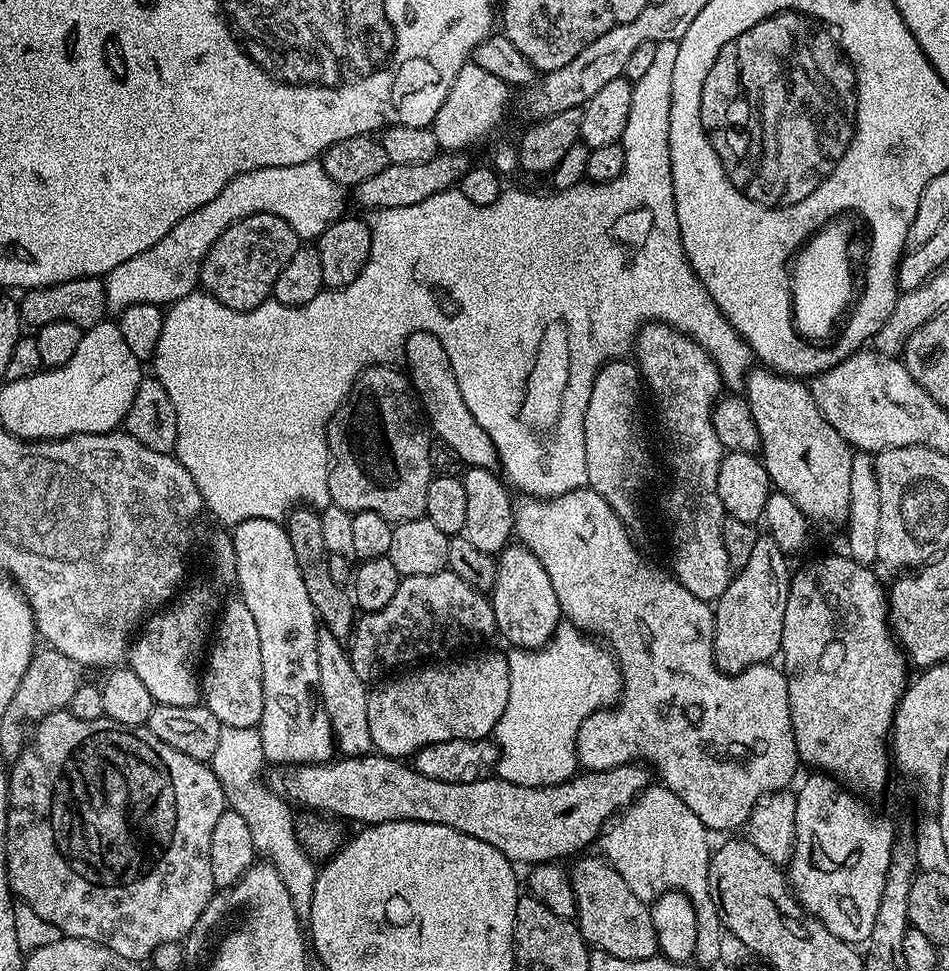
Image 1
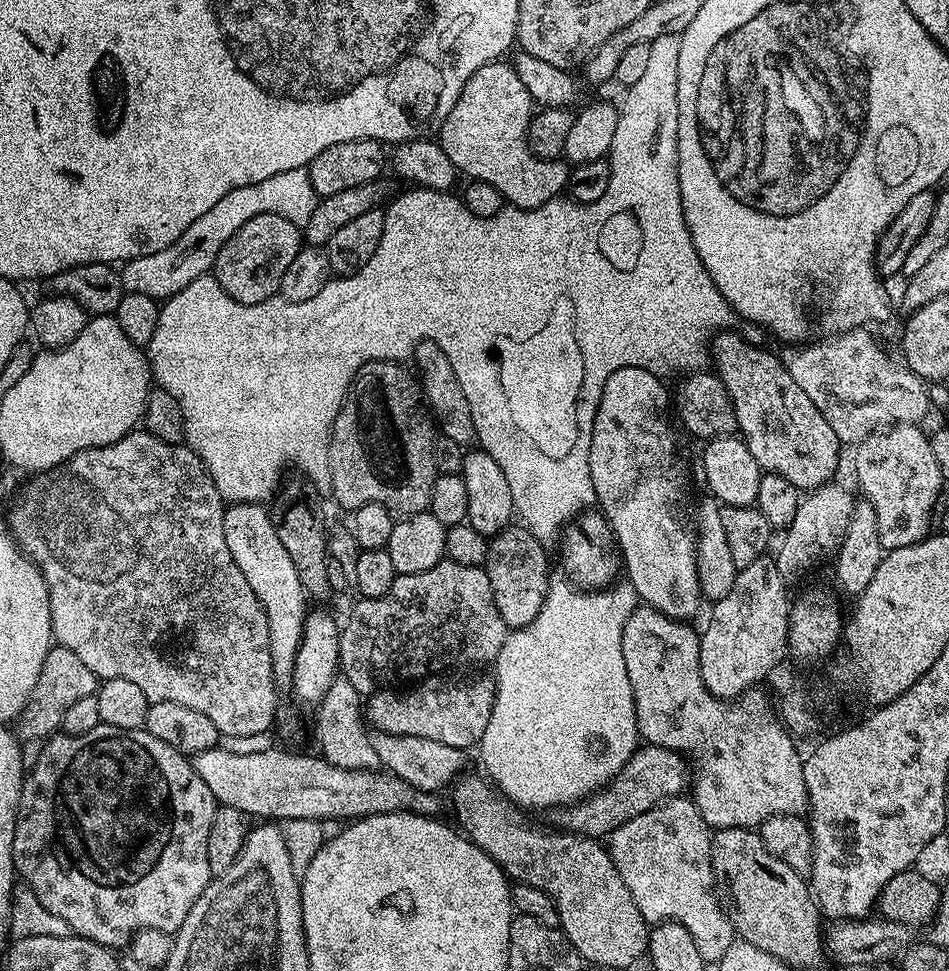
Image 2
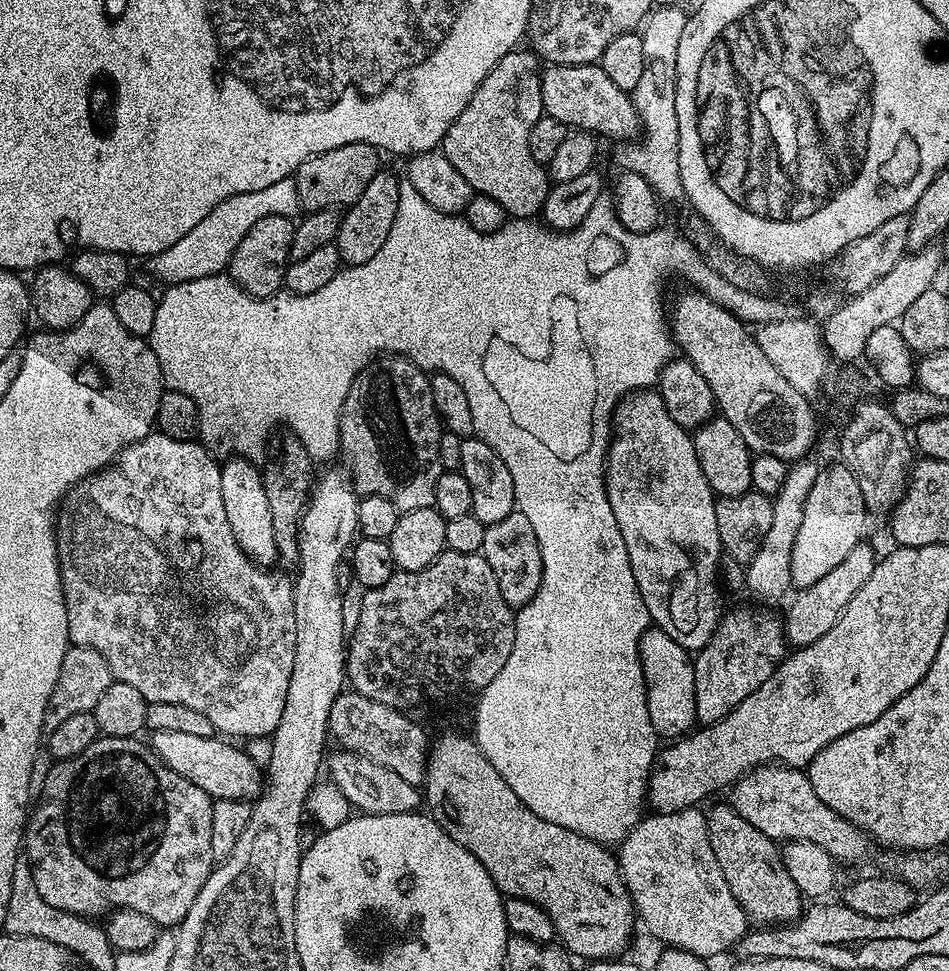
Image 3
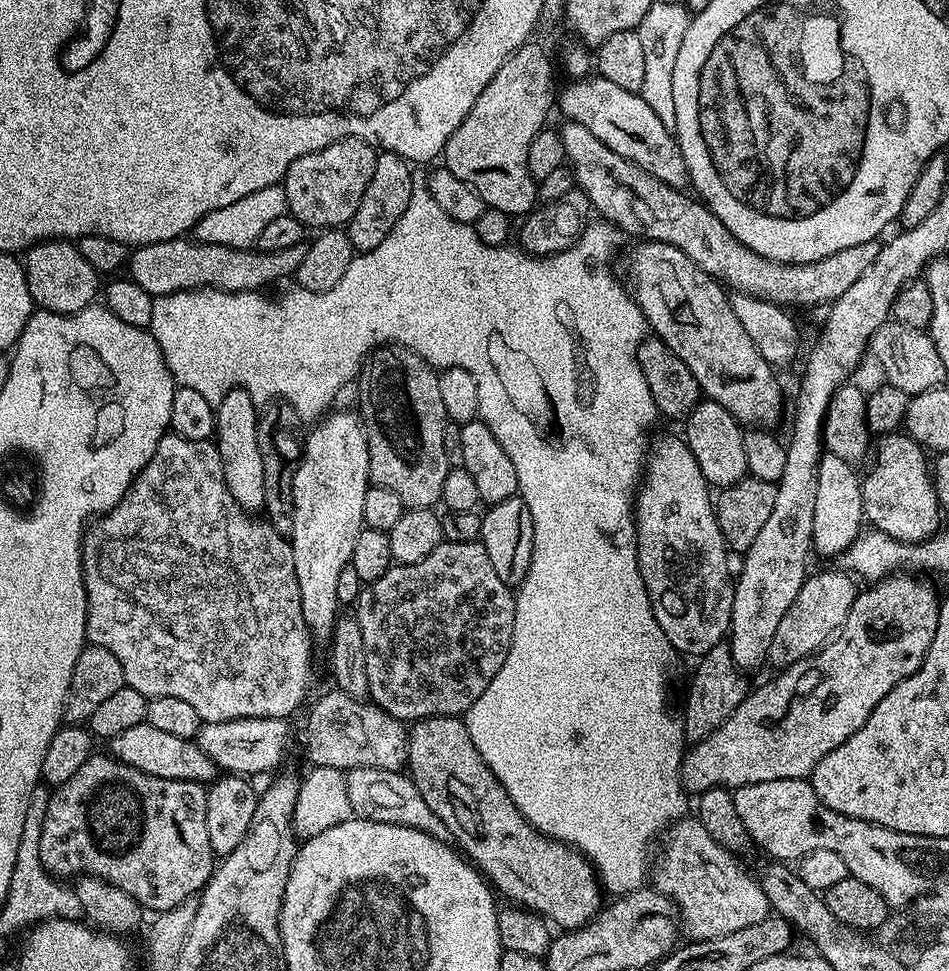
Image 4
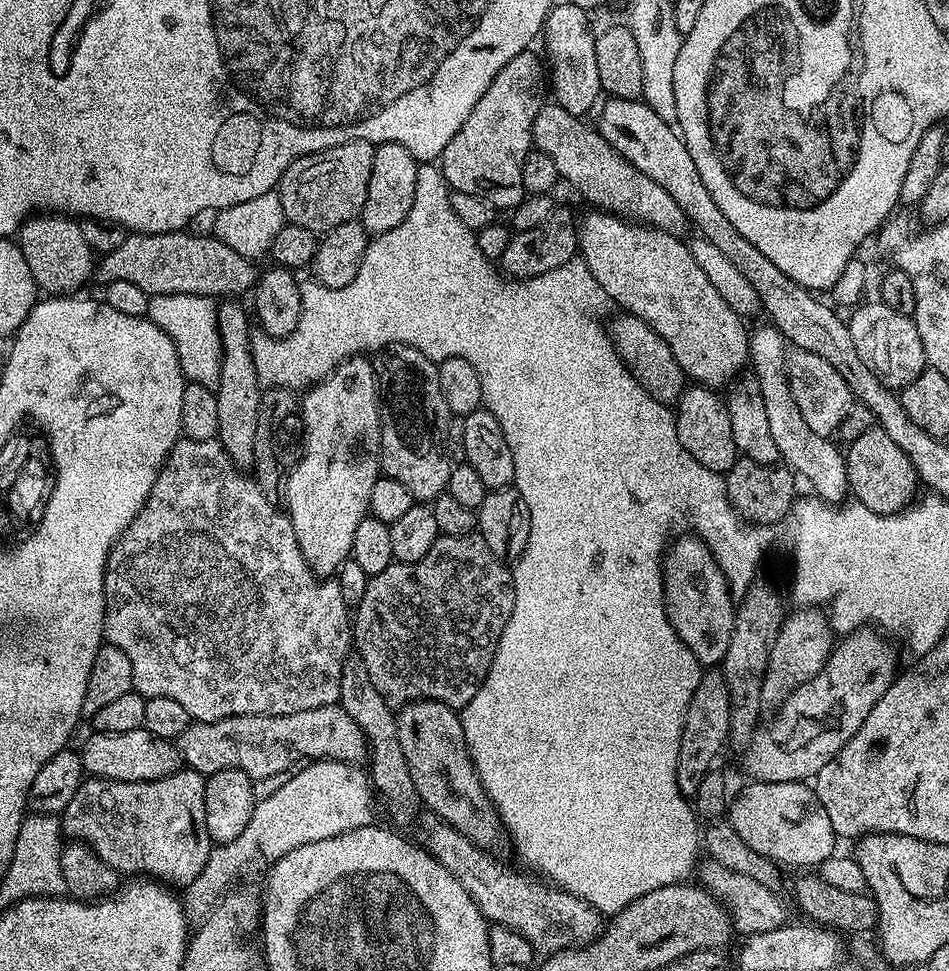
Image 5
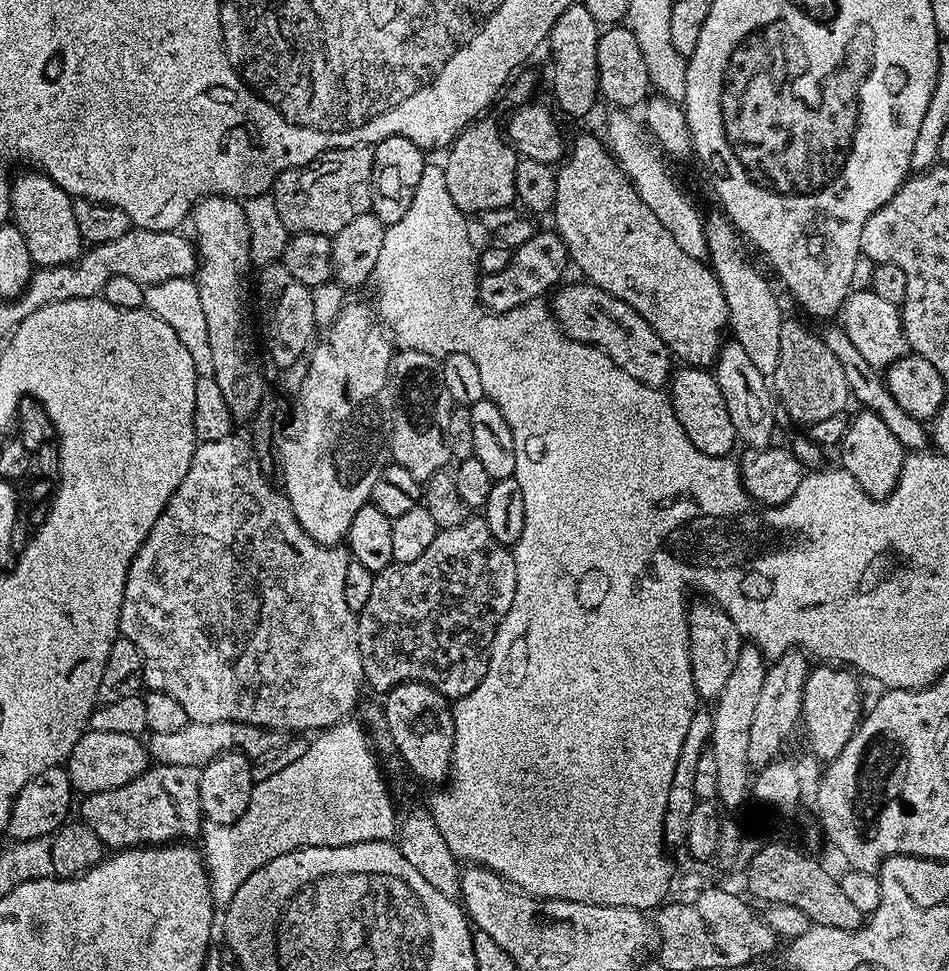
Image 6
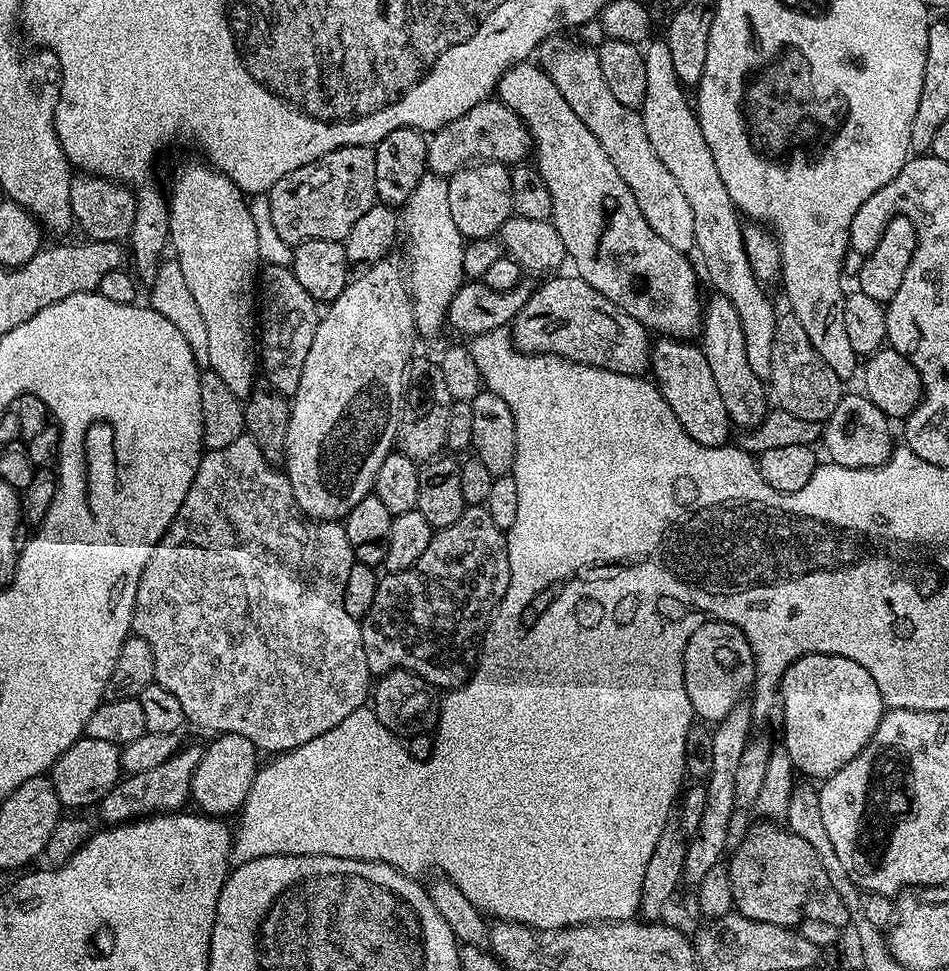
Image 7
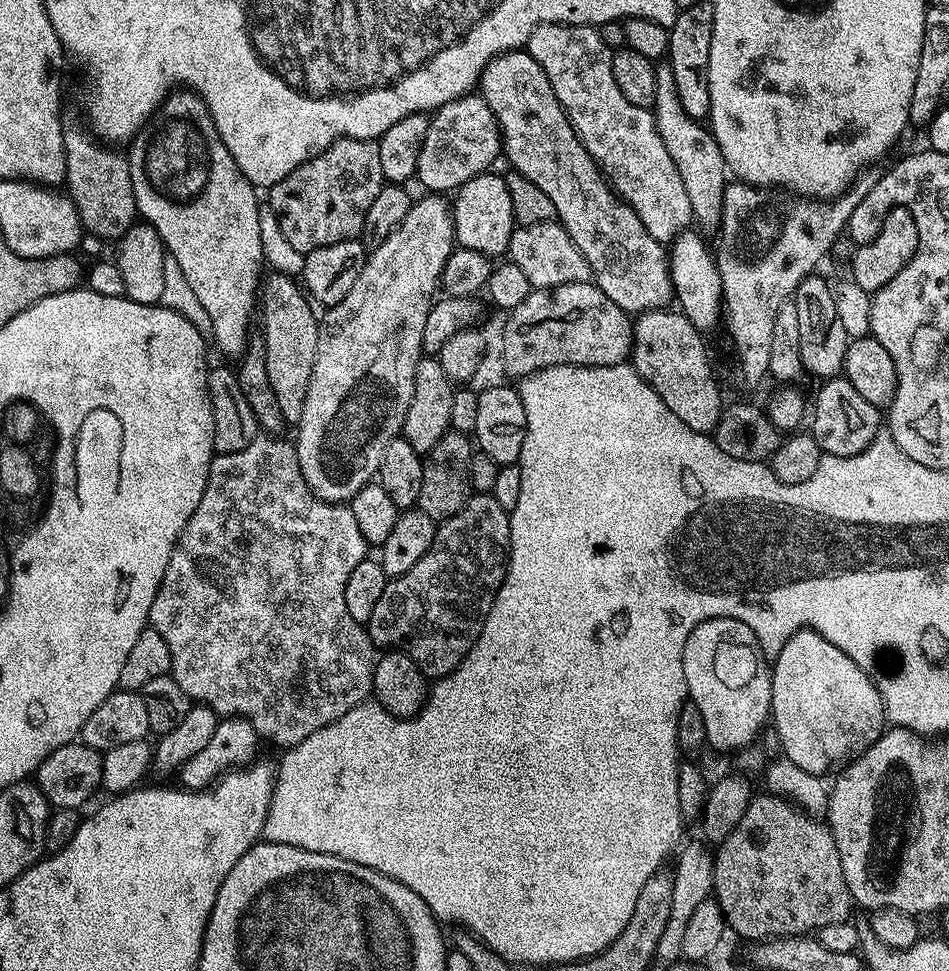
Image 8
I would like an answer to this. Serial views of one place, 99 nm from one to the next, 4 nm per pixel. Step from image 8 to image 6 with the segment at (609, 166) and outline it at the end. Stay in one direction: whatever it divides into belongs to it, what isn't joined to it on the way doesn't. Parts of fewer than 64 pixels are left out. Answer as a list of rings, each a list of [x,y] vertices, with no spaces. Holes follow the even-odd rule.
[[[624,110],[609,111],[608,136],[606,135],[606,147],[611,152],[620,169],[628,175],[628,181],[634,186],[638,198],[650,206],[654,218],[670,230],[674,242],[678,242],[684,253],[690,254],[690,258],[704,260],[708,254],[708,243],[704,233],[704,216],[694,205],[688,201],[688,196],[676,185],[674,177],[668,173],[664,166],[661,153],[654,147],[649,133],[642,127],[639,119],[631,120],[629,113]]]

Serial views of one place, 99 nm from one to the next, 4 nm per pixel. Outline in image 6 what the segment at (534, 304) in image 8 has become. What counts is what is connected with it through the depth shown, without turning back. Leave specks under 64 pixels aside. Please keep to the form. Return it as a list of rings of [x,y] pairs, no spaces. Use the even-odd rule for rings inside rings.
[[[565,283],[555,289],[550,307],[560,329],[571,340],[601,348],[612,359],[614,366],[626,370],[630,378],[651,388],[663,389],[674,371],[674,357],[668,351],[666,342],[654,334],[650,322],[646,322],[646,318],[639,316],[629,304],[614,298],[609,292],[603,292],[597,284],[583,283]]]

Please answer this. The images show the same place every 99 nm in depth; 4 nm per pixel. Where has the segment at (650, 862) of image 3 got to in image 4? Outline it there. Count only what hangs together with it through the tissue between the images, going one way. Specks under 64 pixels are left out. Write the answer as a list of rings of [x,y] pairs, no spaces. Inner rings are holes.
[[[700,819],[678,820],[667,829],[666,835],[660,861],[654,864],[654,884],[678,909],[683,935],[685,932],[689,941],[722,938],[722,934],[746,930],[746,926],[754,926],[770,915],[759,879],[747,876],[736,865],[732,857],[735,855],[706,834],[706,826],[702,826]]]

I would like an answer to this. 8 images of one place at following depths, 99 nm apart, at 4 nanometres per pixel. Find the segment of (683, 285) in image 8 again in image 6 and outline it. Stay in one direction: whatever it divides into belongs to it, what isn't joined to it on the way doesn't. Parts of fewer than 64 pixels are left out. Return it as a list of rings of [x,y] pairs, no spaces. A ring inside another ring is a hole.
[[[735,338],[721,344],[720,354],[717,356],[714,365],[714,375],[722,390],[722,399],[726,401],[726,411],[730,414],[730,422],[734,422],[737,441],[749,448],[769,447],[773,443],[772,431],[776,428],[776,412],[778,413],[777,405],[774,403],[774,392],[769,381],[760,373],[758,366],[754,366],[754,362],[750,362],[746,350],[743,346],[738,346]]]

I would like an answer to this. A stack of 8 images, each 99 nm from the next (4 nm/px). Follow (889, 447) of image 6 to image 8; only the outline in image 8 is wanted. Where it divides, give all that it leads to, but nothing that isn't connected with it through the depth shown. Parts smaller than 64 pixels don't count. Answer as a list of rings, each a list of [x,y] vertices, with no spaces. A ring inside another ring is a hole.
[[[843,375],[825,379],[821,384],[824,385],[816,392],[816,405],[810,408],[810,431],[821,453],[829,456],[862,454],[882,430],[881,409],[870,406]]]

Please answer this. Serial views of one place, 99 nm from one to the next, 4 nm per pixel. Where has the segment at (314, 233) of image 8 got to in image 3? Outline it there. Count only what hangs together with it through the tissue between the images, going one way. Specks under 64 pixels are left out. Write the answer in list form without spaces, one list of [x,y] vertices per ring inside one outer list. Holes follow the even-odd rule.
[[[347,144],[334,150],[326,150],[322,154],[308,156],[306,162],[294,173],[296,189],[301,205],[308,212],[317,212],[334,208],[346,210],[358,198],[362,198],[362,190],[370,186],[376,173],[381,171],[381,153],[369,144]]]

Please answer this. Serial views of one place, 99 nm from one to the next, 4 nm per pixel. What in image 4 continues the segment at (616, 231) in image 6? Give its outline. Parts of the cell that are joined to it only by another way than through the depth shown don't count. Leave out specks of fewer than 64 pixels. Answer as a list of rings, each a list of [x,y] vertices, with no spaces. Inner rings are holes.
[[[647,238],[641,241],[628,252],[628,276],[632,279],[630,291],[655,339],[662,341],[674,355],[682,358],[690,374],[694,374],[701,393],[707,399],[718,402],[718,406],[726,406],[726,410],[730,410],[732,417],[740,421],[741,425],[753,426],[758,430],[775,429],[784,406],[780,388],[776,385],[776,376],[772,373],[775,372],[773,365],[768,364],[766,358],[758,354],[758,346],[750,342],[742,322],[738,322],[734,315],[729,293],[719,280],[694,266],[694,262],[690,262],[690,258],[686,258],[678,246]]]

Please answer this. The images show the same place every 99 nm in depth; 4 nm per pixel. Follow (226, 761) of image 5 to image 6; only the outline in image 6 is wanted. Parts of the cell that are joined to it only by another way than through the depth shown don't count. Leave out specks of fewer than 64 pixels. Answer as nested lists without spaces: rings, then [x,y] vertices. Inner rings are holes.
[[[223,720],[222,722],[190,722],[182,730],[173,730],[170,734],[151,733],[147,737],[148,755],[156,764],[170,766],[194,766],[203,768],[214,758],[227,752],[241,752],[249,758],[268,756],[280,743],[286,740],[285,733],[259,728],[246,722]]]

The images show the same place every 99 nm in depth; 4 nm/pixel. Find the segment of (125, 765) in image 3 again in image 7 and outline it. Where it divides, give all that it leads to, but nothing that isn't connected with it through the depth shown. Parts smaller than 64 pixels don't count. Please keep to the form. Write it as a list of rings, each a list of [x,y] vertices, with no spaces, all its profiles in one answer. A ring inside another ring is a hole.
[[[185,743],[162,766],[154,766],[154,770],[146,770],[142,774],[125,775],[120,783],[115,784],[100,800],[98,811],[105,816],[109,825],[126,824],[130,820],[147,818],[153,814],[179,812],[189,803],[192,795],[192,779],[194,770],[202,758],[205,745]]]

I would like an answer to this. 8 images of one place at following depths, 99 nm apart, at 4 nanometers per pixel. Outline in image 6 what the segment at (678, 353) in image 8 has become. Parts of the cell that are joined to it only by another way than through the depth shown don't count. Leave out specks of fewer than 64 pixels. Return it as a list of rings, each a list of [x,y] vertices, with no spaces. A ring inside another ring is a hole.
[[[684,366],[673,371],[670,377],[670,399],[686,438],[690,438],[690,442],[694,442],[694,446],[702,450],[702,454],[727,457],[733,455],[732,447],[737,447],[738,444],[734,422],[730,422],[726,401],[722,399],[722,390],[709,369]]]

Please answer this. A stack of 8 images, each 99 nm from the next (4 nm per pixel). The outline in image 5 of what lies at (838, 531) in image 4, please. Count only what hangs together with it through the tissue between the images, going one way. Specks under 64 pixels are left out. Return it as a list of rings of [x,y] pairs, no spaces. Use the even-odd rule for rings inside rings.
[[[763,322],[755,329],[751,329],[748,338],[748,360],[751,371],[754,373],[760,393],[762,403],[766,406],[766,419],[770,422],[770,434],[774,437],[775,444],[782,457],[783,463],[794,466],[797,477],[808,479],[808,484],[813,493],[819,499],[825,500],[828,504],[837,506],[845,503],[849,499],[848,475],[846,466],[848,465],[845,453],[836,449],[838,447],[835,439],[814,434],[810,430],[806,418],[802,418],[802,410],[798,410],[798,402],[794,402],[794,394],[790,392],[788,385],[788,362],[786,359],[786,341],[773,324]]]

